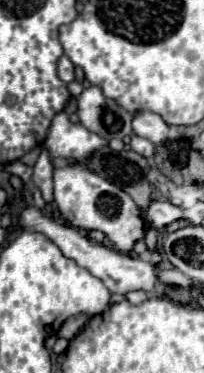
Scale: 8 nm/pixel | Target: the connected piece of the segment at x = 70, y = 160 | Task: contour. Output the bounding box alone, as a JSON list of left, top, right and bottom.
[44,113,146,253]

